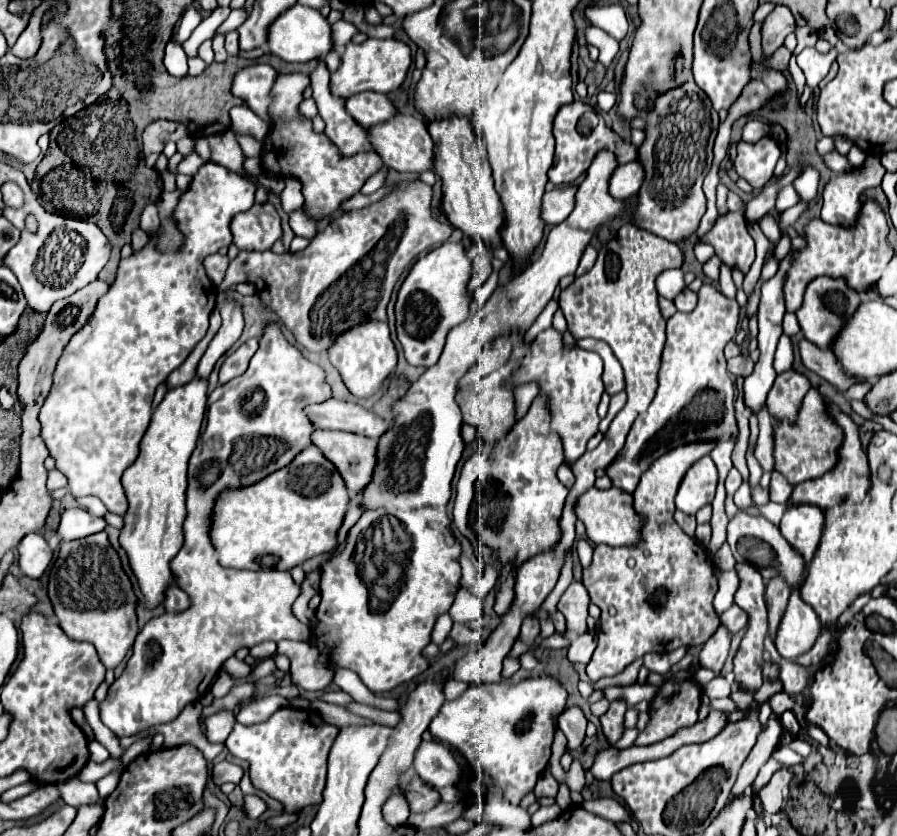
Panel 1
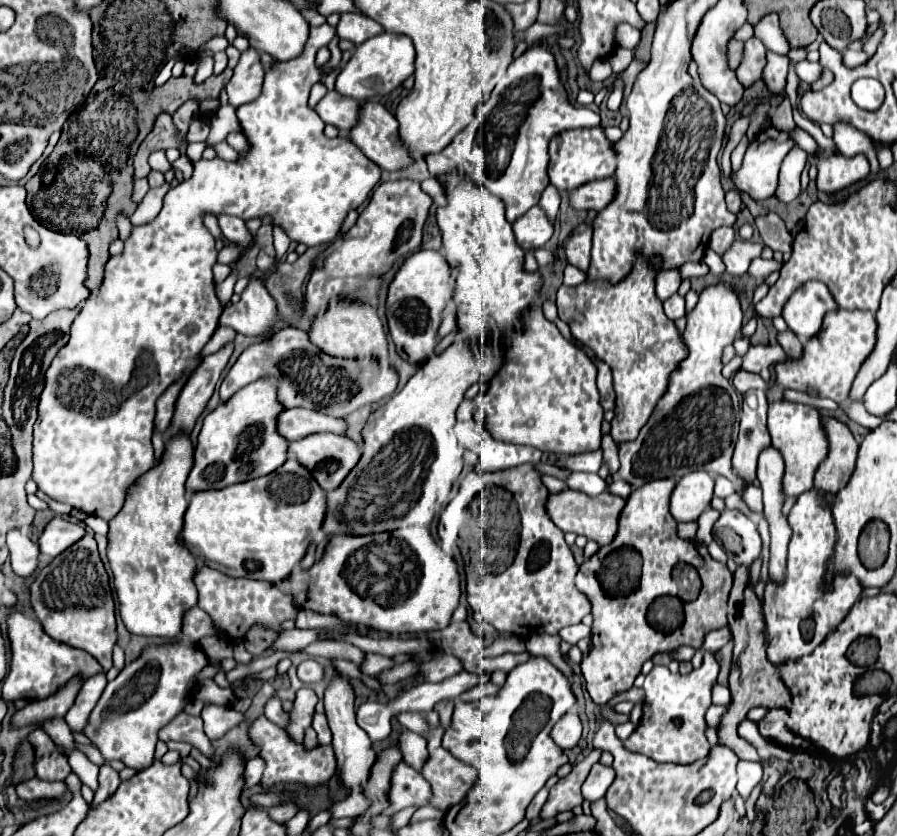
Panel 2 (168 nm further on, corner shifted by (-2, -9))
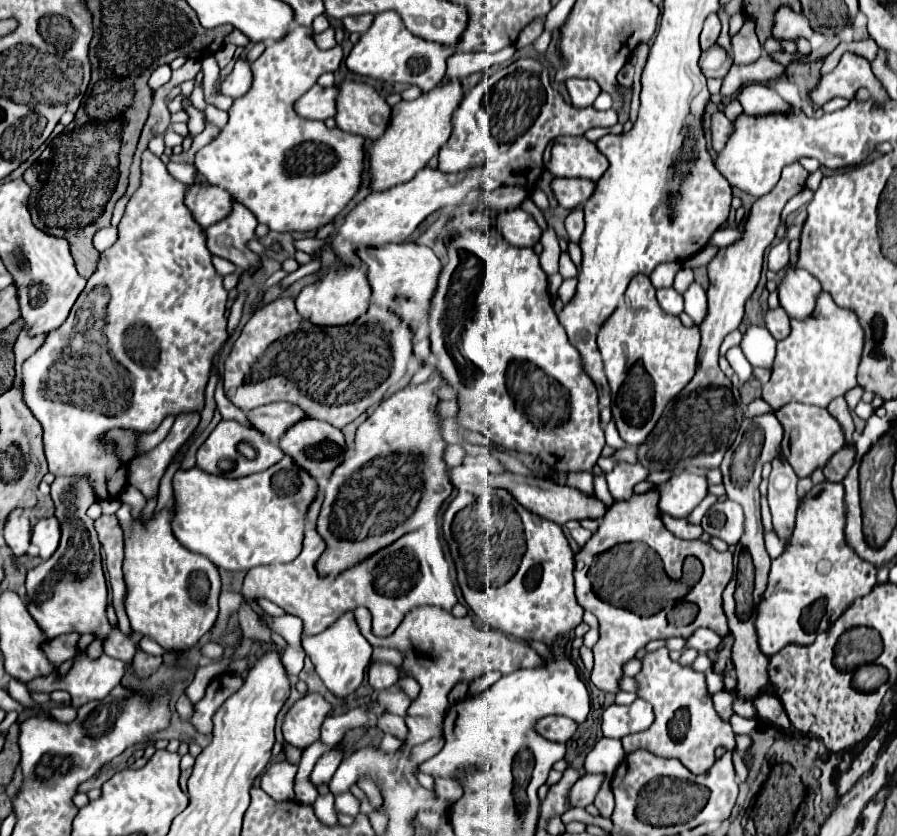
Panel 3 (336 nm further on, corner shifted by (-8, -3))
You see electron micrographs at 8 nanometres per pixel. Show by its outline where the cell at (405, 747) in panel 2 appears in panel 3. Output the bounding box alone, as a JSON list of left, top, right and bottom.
[379,713,409,741]

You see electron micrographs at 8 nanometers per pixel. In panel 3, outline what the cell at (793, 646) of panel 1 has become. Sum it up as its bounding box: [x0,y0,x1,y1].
[757,481,877,657]

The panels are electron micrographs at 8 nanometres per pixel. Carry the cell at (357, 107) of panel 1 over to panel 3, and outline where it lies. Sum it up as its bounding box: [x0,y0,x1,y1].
[295,85,337,119]

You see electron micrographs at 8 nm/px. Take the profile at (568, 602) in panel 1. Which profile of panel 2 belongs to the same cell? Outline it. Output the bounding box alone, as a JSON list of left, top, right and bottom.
[465,463,591,639]

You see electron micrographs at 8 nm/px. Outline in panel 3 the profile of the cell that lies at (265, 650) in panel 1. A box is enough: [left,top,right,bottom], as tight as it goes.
[353,607,541,715]

